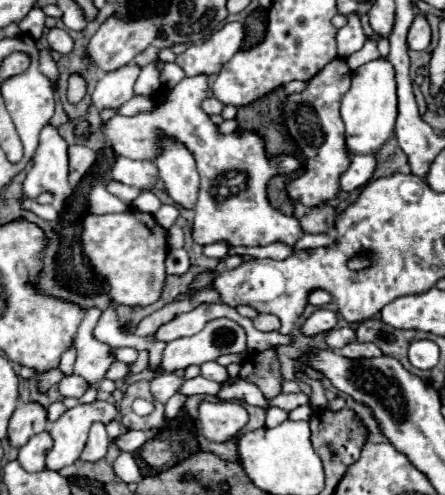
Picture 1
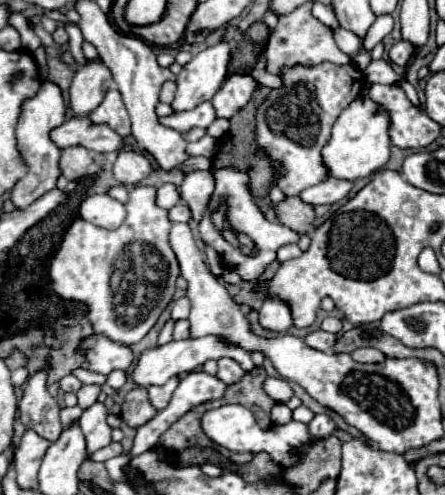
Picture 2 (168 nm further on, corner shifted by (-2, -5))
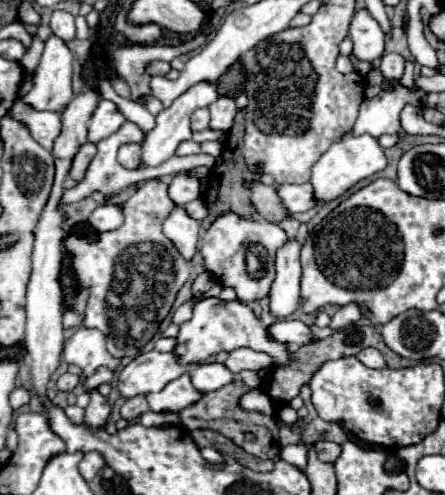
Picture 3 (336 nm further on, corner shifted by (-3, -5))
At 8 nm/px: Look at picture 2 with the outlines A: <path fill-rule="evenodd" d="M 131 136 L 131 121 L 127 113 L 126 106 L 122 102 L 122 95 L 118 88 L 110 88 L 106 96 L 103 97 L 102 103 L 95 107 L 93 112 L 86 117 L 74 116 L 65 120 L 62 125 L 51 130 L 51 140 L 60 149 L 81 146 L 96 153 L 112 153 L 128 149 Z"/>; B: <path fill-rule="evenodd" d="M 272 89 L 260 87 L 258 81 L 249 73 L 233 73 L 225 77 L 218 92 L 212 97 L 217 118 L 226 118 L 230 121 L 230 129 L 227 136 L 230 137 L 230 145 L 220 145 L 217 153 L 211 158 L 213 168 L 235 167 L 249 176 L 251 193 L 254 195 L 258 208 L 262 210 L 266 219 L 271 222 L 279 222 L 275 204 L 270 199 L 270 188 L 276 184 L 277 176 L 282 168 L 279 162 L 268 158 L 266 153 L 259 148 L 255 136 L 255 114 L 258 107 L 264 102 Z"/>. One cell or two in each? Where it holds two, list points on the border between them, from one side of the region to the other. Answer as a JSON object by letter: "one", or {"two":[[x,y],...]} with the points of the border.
{"A":{"two":[[89,116],[94,123],[105,123],[128,139]]},"B":{"two":[[259,86],[252,93],[246,104],[230,119]]}}

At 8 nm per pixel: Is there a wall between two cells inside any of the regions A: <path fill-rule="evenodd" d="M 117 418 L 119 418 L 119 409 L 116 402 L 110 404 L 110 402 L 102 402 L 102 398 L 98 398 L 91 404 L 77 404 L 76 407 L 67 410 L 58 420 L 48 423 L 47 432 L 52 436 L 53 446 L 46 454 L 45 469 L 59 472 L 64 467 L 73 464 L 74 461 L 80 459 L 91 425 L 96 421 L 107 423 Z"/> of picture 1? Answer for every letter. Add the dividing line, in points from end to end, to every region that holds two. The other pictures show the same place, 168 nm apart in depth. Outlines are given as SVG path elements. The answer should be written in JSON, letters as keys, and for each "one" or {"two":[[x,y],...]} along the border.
{"A":"one"}

